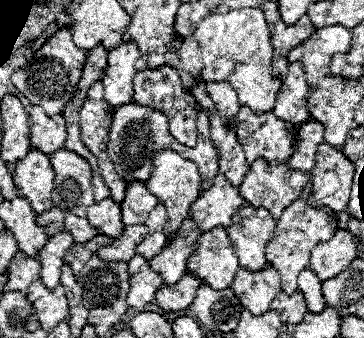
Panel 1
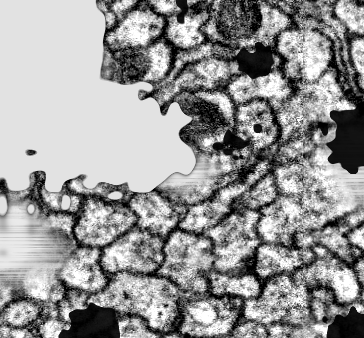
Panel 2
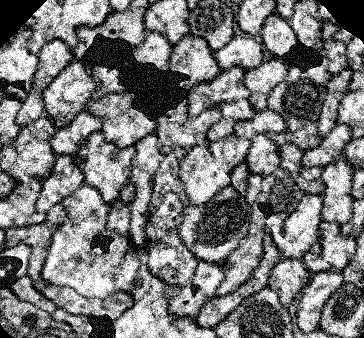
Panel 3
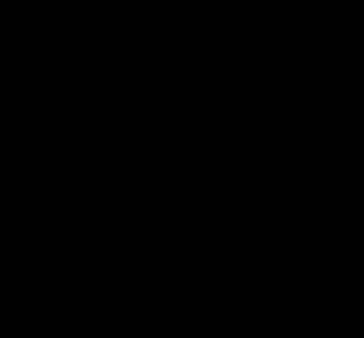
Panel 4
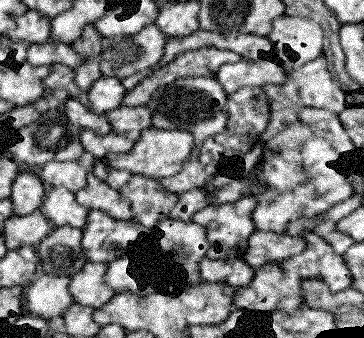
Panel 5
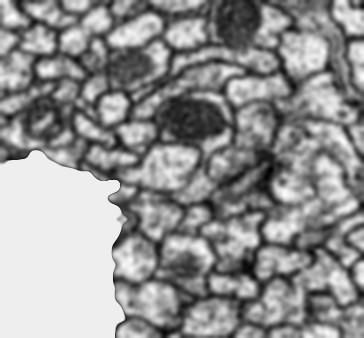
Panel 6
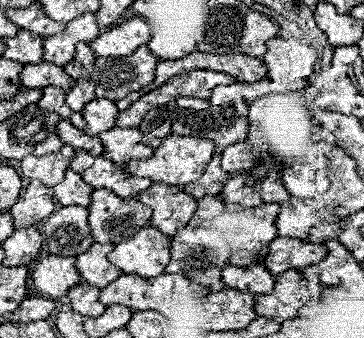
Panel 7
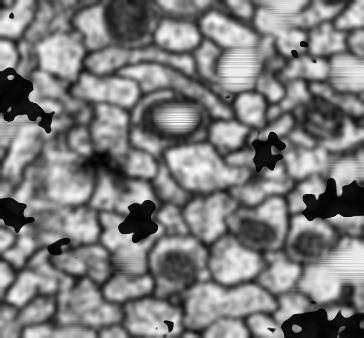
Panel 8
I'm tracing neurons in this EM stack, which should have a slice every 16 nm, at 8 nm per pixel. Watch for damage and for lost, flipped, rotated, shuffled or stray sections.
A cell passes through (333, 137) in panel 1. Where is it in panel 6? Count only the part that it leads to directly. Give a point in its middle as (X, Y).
(280, 303)

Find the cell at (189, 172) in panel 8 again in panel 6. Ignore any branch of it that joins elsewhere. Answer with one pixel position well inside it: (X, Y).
(166, 168)

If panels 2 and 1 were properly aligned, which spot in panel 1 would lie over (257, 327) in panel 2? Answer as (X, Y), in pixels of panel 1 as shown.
(354, 135)

